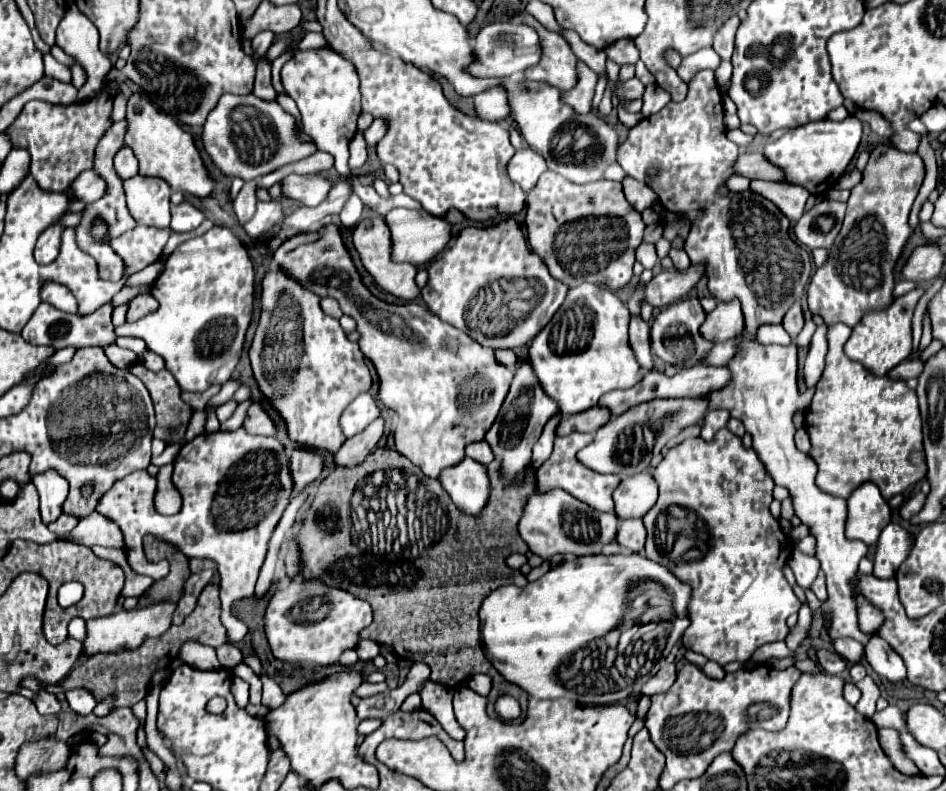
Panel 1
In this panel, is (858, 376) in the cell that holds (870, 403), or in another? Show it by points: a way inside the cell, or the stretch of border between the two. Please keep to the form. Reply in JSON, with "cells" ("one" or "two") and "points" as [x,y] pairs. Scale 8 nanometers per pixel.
{"cells":"one","points":[[870,404],[860,406]]}

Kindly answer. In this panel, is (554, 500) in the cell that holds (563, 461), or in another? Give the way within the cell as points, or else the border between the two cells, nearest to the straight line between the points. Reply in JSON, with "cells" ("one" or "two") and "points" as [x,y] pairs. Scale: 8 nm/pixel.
{"cells":"two","points":[[535,485],[542,494],[561,488],[563,491],[570,493],[575,499],[590,505],[593,509],[605,513],[614,512]]}

